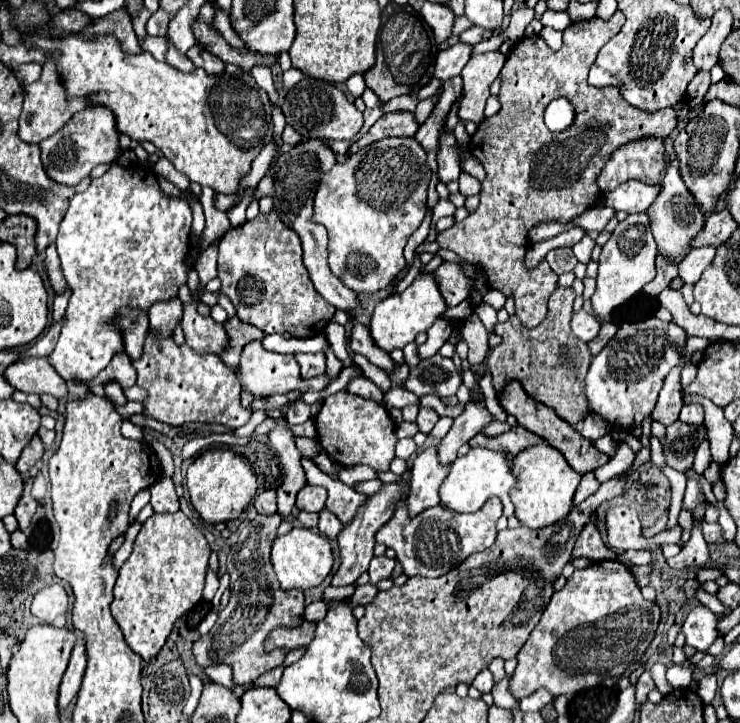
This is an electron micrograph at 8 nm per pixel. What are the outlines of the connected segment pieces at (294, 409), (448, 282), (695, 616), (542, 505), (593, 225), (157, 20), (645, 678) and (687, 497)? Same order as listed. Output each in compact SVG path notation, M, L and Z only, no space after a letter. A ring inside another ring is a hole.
M296 403L290 407L290 411L286 413L286 419L290 423L304 423L310 419L310 405L306 403Z
M442 263L436 269L436 275L440 277L440 289L444 293L444 299L448 305L458 305L468 297L470 283L462 273L462 267L458 263Z
M706 605L694 607L682 625L686 644L698 651L708 651L718 636L717 625L718 617Z
M534 445L524 449L522 453L516 455L514 459L516 465L516 475L518 475L518 483L510 493L510 499L516 507L516 517L522 525L530 527L530 529L542 529L548 527L560 519L564 519L574 503L574 493L576 487L580 483L580 473L576 473L568 461L564 459L564 455L560 455L558 449L550 447L550 445ZM564 495L564 497L560 497Z
M592 207L592 209L588 209L582 217L578 215L578 217L574 217L570 223L572 225L580 225L582 229L586 229L586 231L590 231L590 229L596 229L596 231L600 231L600 227L604 227L612 217L614 217L614 209L612 207L602 207L602 209L598 209L598 207Z
M158 9L156 13L152 13L152 17L150 17L148 23L146 23L146 31L148 31L148 35L166 35L168 21L170 21L170 15L168 15L166 11Z
M644 671L638 679L638 685L636 685L636 703L644 703L646 701L646 695L654 689L654 681L652 681L652 675L650 671Z
M688 479L688 485L686 485L686 493L684 493L684 501L682 501L682 509L686 511L694 511L700 503L704 503L706 497L700 489L700 485L694 481L694 479Z

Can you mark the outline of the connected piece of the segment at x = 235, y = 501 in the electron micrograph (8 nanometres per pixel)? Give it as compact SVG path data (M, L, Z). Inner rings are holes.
M208 449L194 459L186 473L190 503L208 523L220 523L240 517L256 493L256 475L232 449Z

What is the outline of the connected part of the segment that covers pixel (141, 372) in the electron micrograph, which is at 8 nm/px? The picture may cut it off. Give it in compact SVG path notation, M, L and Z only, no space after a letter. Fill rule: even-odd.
M150 331L148 341L144 343L144 357L132 361L132 365L136 365L138 385L148 391L144 413L162 423L178 427L182 423L202 421L236 429L250 421L250 411L240 403L240 381L236 381L236 375L220 357L192 353L188 345L180 347L172 339L158 343Z

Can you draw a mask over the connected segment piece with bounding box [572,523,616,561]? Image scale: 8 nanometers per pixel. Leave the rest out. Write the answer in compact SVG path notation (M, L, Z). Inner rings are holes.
M588 523L578 535L572 557L588 557L590 561L606 561L606 559L616 559L616 553L602 541L598 527L594 523Z

